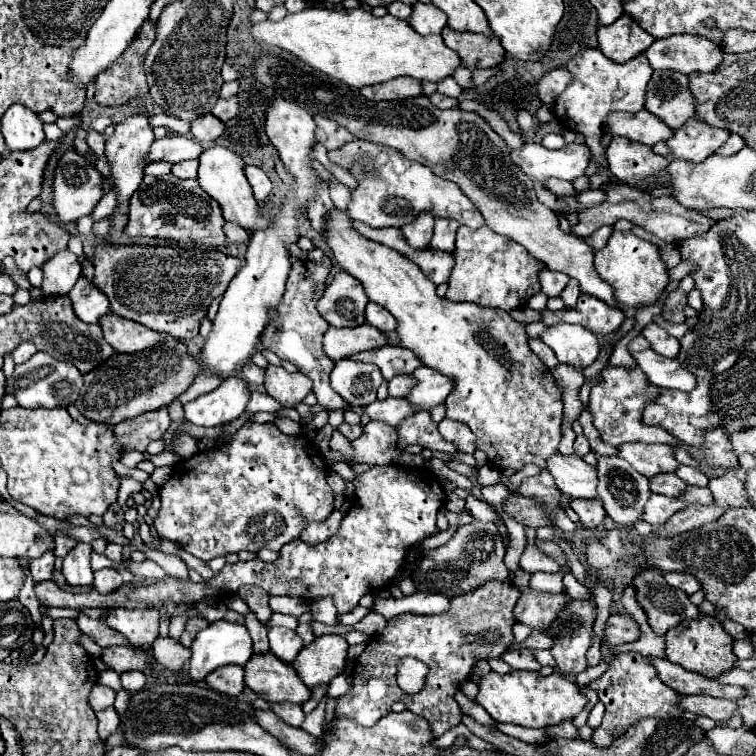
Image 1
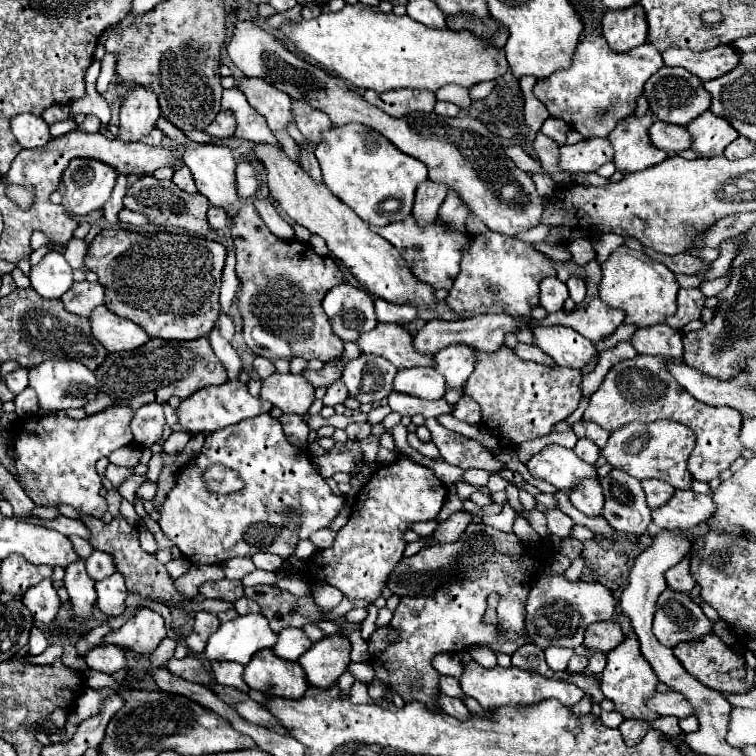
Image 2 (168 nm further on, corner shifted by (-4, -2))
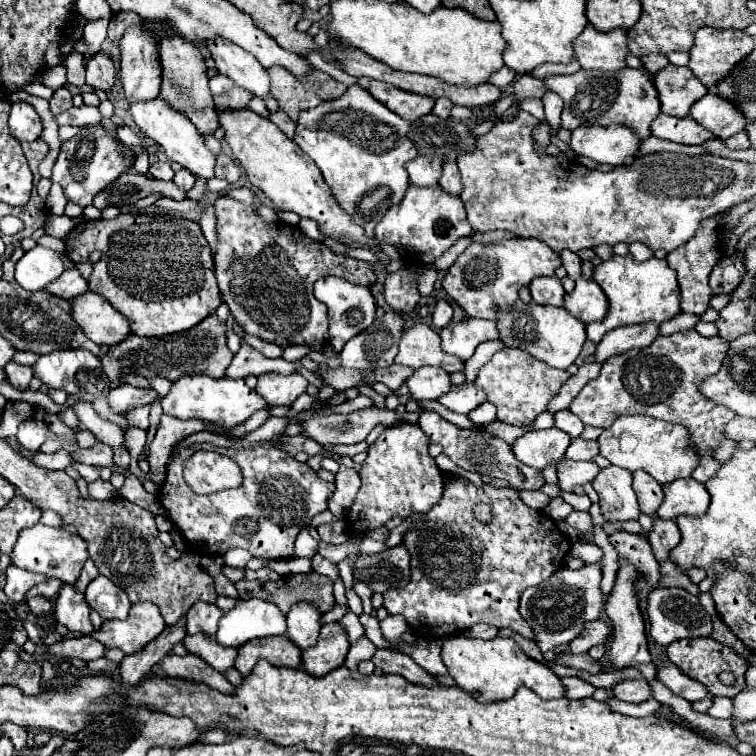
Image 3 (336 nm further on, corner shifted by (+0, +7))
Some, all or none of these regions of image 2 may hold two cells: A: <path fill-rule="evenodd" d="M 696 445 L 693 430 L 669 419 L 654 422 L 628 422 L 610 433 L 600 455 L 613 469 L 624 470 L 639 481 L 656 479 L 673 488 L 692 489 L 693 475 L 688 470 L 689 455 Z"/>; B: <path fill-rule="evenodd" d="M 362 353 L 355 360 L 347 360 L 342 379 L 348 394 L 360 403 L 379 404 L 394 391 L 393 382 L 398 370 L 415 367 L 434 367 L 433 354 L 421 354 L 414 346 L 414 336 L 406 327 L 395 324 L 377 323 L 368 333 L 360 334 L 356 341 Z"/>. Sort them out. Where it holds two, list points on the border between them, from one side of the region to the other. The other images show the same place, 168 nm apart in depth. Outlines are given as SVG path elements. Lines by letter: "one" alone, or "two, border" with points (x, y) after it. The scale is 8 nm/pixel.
A: one
B: two, border (362, 353), (369, 352), (382, 355), (398, 369)

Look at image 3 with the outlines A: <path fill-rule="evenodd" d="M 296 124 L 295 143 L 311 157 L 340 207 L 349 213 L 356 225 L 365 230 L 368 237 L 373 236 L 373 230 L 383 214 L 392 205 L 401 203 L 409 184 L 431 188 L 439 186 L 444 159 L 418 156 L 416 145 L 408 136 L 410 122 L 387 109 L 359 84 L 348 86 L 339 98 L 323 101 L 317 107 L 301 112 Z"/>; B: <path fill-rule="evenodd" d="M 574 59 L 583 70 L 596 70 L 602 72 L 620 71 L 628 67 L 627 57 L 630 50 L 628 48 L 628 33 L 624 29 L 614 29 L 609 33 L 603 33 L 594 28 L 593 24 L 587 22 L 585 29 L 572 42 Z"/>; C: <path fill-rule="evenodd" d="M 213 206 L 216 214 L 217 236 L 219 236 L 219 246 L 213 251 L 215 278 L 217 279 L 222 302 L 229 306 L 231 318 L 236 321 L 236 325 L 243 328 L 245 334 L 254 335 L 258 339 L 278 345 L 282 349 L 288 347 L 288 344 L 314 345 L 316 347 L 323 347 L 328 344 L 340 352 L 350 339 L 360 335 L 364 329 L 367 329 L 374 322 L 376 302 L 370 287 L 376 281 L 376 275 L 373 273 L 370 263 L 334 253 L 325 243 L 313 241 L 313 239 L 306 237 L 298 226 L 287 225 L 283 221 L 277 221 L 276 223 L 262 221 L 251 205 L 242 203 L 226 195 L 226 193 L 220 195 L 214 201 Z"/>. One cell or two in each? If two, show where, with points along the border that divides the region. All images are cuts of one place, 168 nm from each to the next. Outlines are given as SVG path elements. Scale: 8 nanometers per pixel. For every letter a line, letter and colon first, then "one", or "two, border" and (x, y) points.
A: two, border (417, 157), (409, 160), (404, 165), (410, 183)
B: one
C: two, border (370, 286), (331, 275), (321, 277), (313, 285), (314, 296), (327, 310), (328, 343)

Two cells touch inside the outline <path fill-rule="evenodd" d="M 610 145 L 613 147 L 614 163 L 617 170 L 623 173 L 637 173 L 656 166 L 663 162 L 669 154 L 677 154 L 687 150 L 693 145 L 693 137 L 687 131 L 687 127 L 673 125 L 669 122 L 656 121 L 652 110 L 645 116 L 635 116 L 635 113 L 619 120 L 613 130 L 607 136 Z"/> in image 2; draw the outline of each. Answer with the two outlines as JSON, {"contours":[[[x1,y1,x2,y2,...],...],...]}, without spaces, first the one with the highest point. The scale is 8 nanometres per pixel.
{"contours":[[[652,110,645,116,635,113,619,120,607,139,613,147,614,163,617,170,623,173,637,173,656,166,669,157,665,150,657,148,650,140,649,129,656,122]],[[656,121,649,129,653,145,669,154,677,154,693,145,693,137,687,127,673,125,669,122]]]}

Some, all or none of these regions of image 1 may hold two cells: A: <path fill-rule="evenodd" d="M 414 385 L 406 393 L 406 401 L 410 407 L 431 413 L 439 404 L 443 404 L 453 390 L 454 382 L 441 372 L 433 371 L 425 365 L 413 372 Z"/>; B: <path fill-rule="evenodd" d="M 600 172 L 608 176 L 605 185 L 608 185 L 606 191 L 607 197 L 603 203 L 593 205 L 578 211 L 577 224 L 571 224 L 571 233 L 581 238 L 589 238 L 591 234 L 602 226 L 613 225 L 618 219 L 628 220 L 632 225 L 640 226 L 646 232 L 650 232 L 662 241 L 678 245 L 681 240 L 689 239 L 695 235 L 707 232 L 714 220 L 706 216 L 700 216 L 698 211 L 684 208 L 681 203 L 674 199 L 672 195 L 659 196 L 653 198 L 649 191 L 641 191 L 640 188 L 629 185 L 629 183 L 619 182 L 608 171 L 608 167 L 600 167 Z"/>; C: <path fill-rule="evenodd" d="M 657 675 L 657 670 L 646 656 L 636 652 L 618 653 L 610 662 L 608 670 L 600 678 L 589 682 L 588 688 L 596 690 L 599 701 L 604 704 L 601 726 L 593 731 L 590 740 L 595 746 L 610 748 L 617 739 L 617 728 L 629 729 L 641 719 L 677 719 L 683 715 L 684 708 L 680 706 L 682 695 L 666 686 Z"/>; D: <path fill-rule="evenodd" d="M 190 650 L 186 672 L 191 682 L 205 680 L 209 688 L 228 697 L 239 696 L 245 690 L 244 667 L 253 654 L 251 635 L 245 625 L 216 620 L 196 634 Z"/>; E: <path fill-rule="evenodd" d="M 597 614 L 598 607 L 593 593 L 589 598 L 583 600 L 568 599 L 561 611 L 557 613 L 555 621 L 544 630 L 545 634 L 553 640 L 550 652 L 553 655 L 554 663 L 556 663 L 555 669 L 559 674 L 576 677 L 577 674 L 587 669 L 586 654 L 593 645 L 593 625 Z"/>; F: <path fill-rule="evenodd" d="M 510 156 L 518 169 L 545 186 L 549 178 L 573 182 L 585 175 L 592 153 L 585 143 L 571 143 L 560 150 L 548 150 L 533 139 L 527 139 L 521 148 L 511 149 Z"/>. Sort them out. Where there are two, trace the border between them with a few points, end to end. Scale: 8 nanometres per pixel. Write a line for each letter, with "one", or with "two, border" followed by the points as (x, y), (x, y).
A: one
B: one
C: one
D: two, border (243, 667), (237, 664), (221, 666), (211, 671), (204, 679)
E: one
F: one

